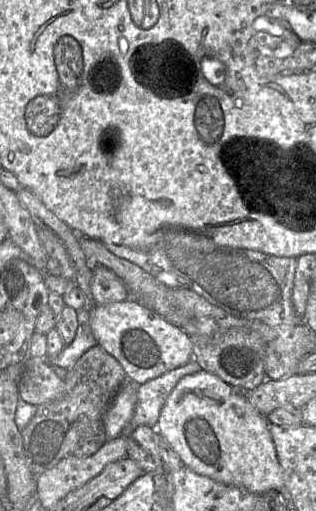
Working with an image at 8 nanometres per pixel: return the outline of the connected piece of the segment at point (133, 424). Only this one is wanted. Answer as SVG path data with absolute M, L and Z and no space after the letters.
M191 360L182 367L138 385L135 411L122 435L129 435L140 425L156 428L162 407L177 383L183 377L201 370L200 365L195 360Z

